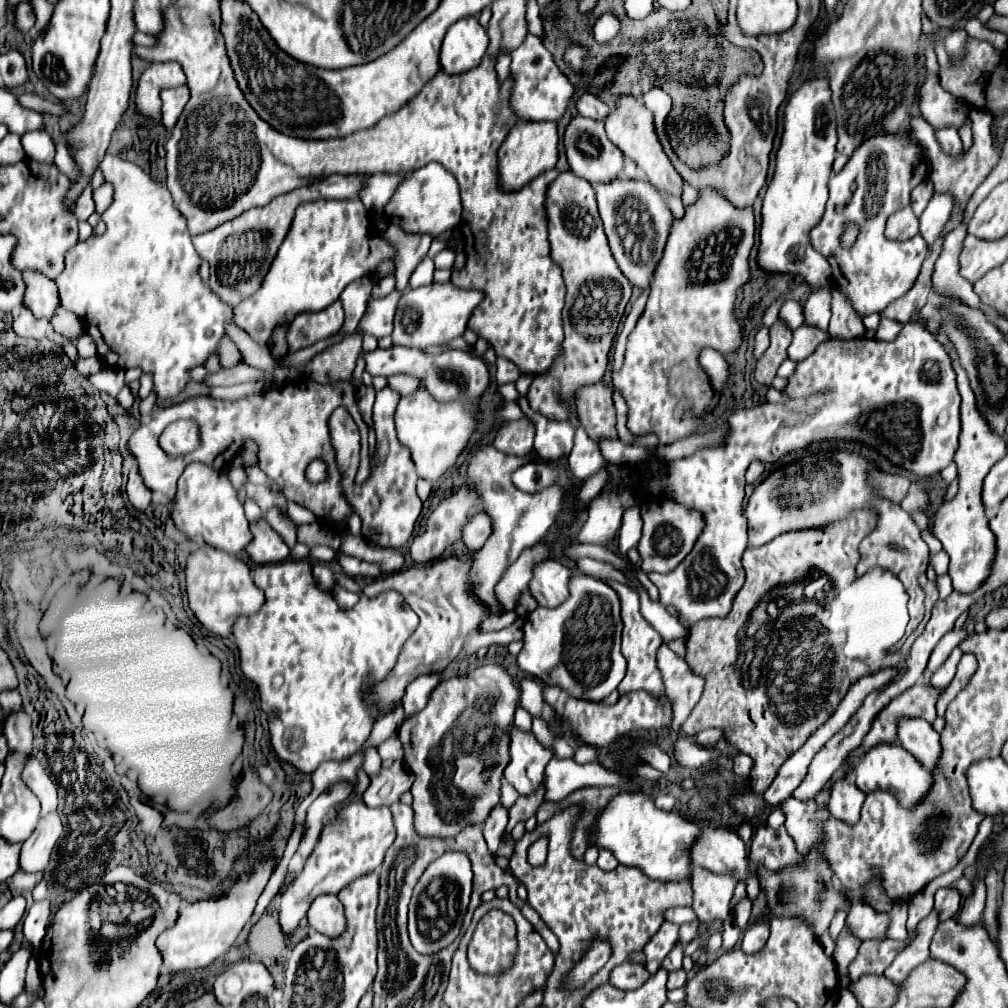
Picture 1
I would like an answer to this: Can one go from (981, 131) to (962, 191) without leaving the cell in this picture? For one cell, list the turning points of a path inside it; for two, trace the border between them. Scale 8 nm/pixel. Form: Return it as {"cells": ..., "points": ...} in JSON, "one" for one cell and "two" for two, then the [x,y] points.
{"cells":"one","points":[[971,163],[967,174],[961,191]]}

